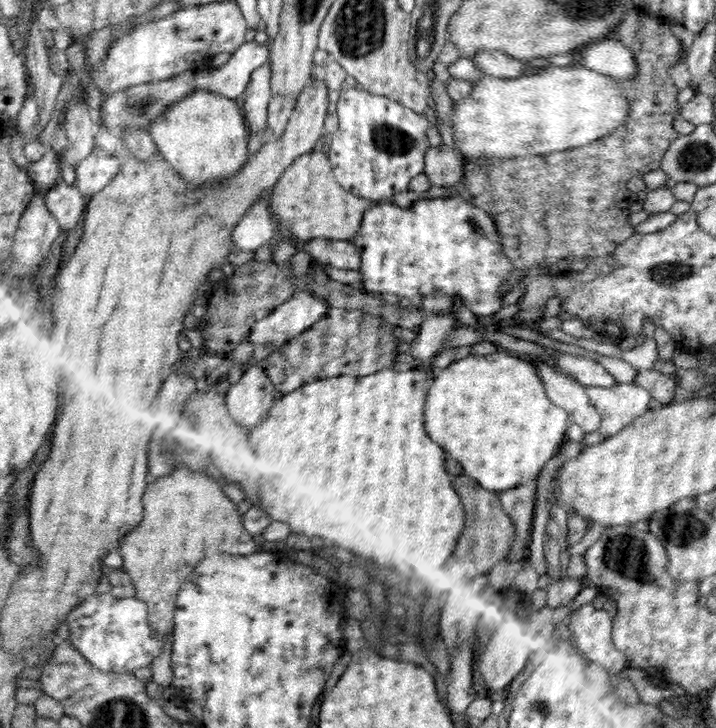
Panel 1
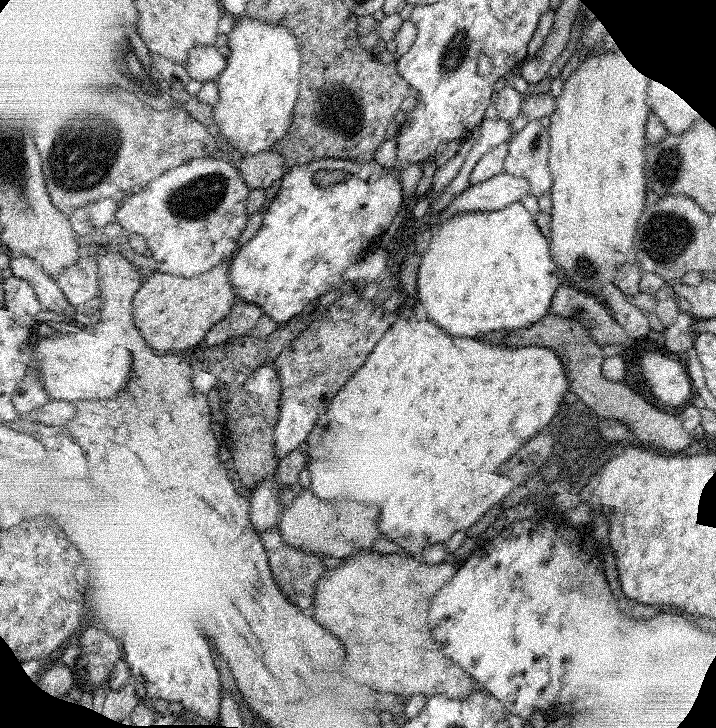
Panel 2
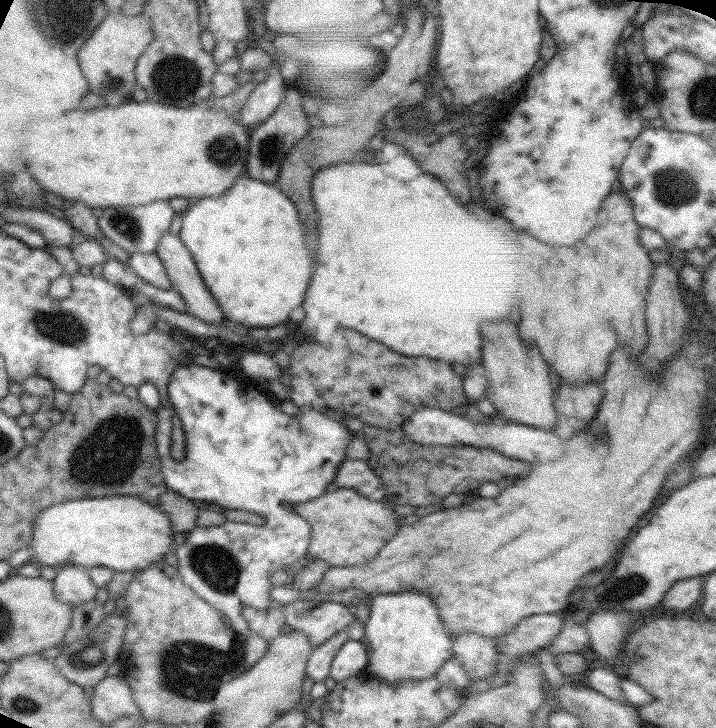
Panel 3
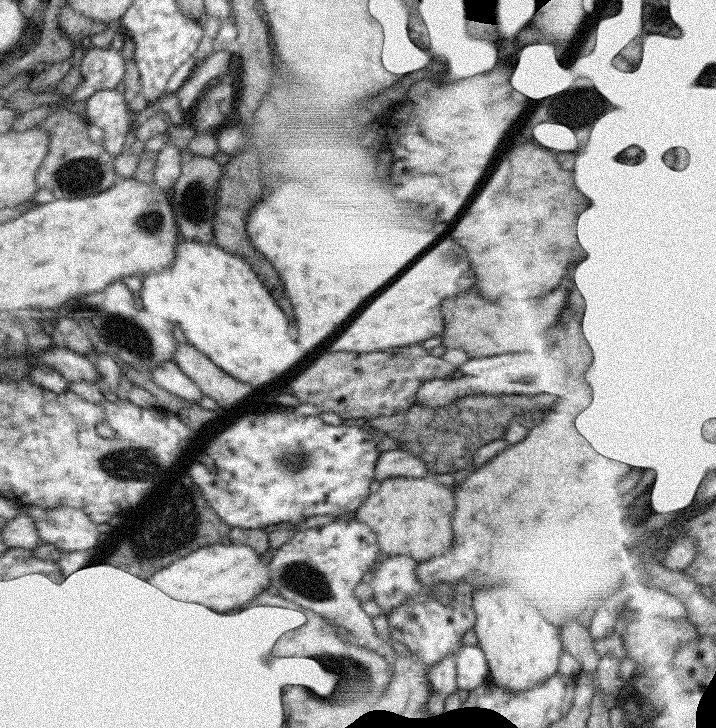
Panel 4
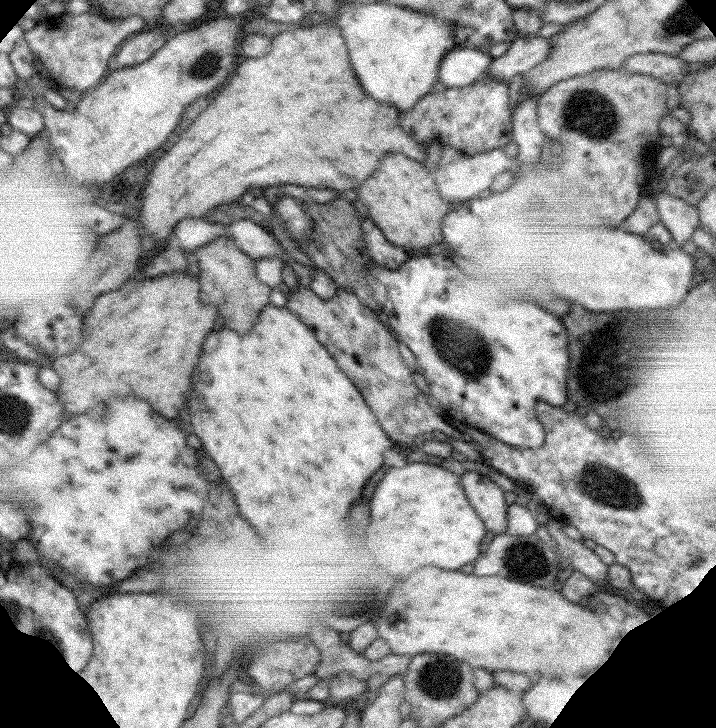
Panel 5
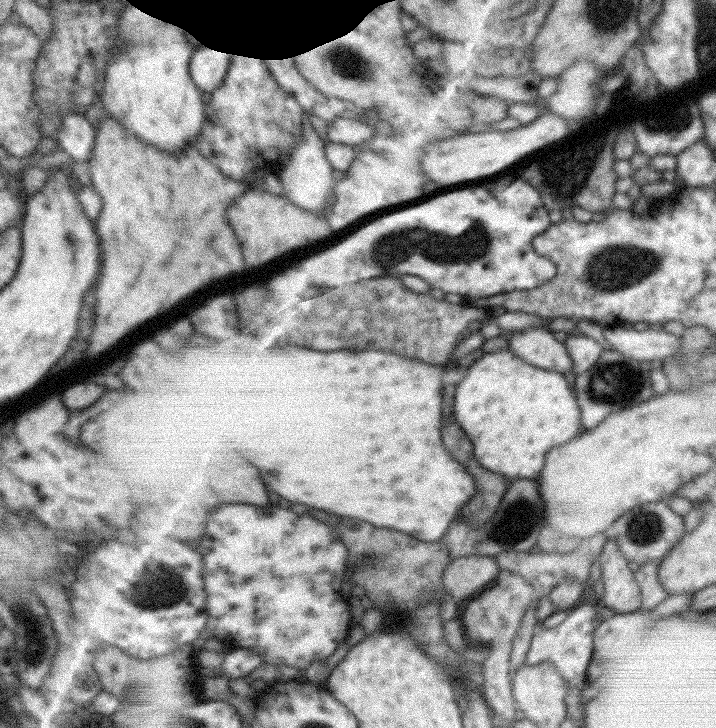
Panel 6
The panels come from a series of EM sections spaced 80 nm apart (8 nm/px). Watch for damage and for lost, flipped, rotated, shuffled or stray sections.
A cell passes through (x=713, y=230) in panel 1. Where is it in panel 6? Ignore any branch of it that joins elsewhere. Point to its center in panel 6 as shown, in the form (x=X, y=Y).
(x=696, y=165)

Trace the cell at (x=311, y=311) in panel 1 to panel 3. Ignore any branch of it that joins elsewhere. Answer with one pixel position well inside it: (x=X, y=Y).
(x=526, y=444)

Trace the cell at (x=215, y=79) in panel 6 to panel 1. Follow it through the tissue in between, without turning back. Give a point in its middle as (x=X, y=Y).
(x=136, y=108)

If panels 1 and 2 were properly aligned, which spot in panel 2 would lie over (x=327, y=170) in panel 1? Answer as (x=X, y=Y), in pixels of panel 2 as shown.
(x=171, y=278)

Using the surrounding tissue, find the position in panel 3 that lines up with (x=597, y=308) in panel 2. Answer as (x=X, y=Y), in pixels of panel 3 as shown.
(x=258, y=134)

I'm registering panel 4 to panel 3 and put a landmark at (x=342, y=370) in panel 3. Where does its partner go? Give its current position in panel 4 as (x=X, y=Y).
(x=345, y=386)

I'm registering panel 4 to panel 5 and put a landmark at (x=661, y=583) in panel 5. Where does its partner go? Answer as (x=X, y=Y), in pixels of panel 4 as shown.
(x=18, y=397)

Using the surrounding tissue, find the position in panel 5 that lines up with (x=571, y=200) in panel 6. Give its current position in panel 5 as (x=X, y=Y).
(x=595, y=396)

